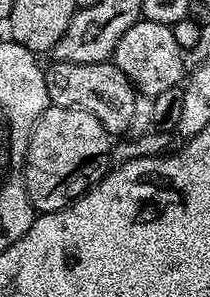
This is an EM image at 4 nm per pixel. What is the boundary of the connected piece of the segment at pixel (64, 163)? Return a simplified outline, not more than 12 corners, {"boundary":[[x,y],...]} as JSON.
{"boundary":[[48,107],[25,155],[38,213],[66,208],[111,167],[87,110]]}

